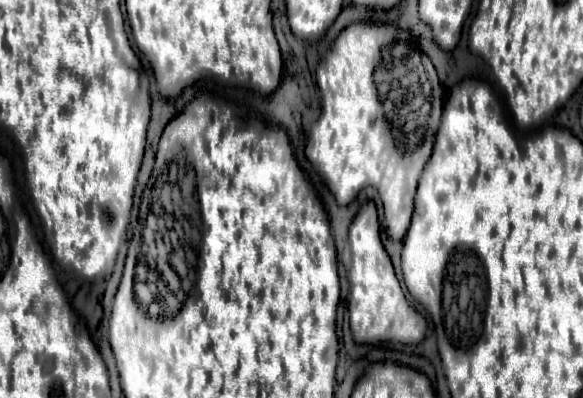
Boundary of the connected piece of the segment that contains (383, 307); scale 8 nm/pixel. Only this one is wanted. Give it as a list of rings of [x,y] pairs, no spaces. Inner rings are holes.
[[[370,200],[366,202],[350,224],[350,248],[352,248],[352,264],[348,270],[350,280],[350,328],[356,342],[386,342],[396,340],[402,344],[418,344],[426,334],[426,320],[418,314],[406,300],[402,286],[396,278],[392,260],[380,238],[378,210]]]

